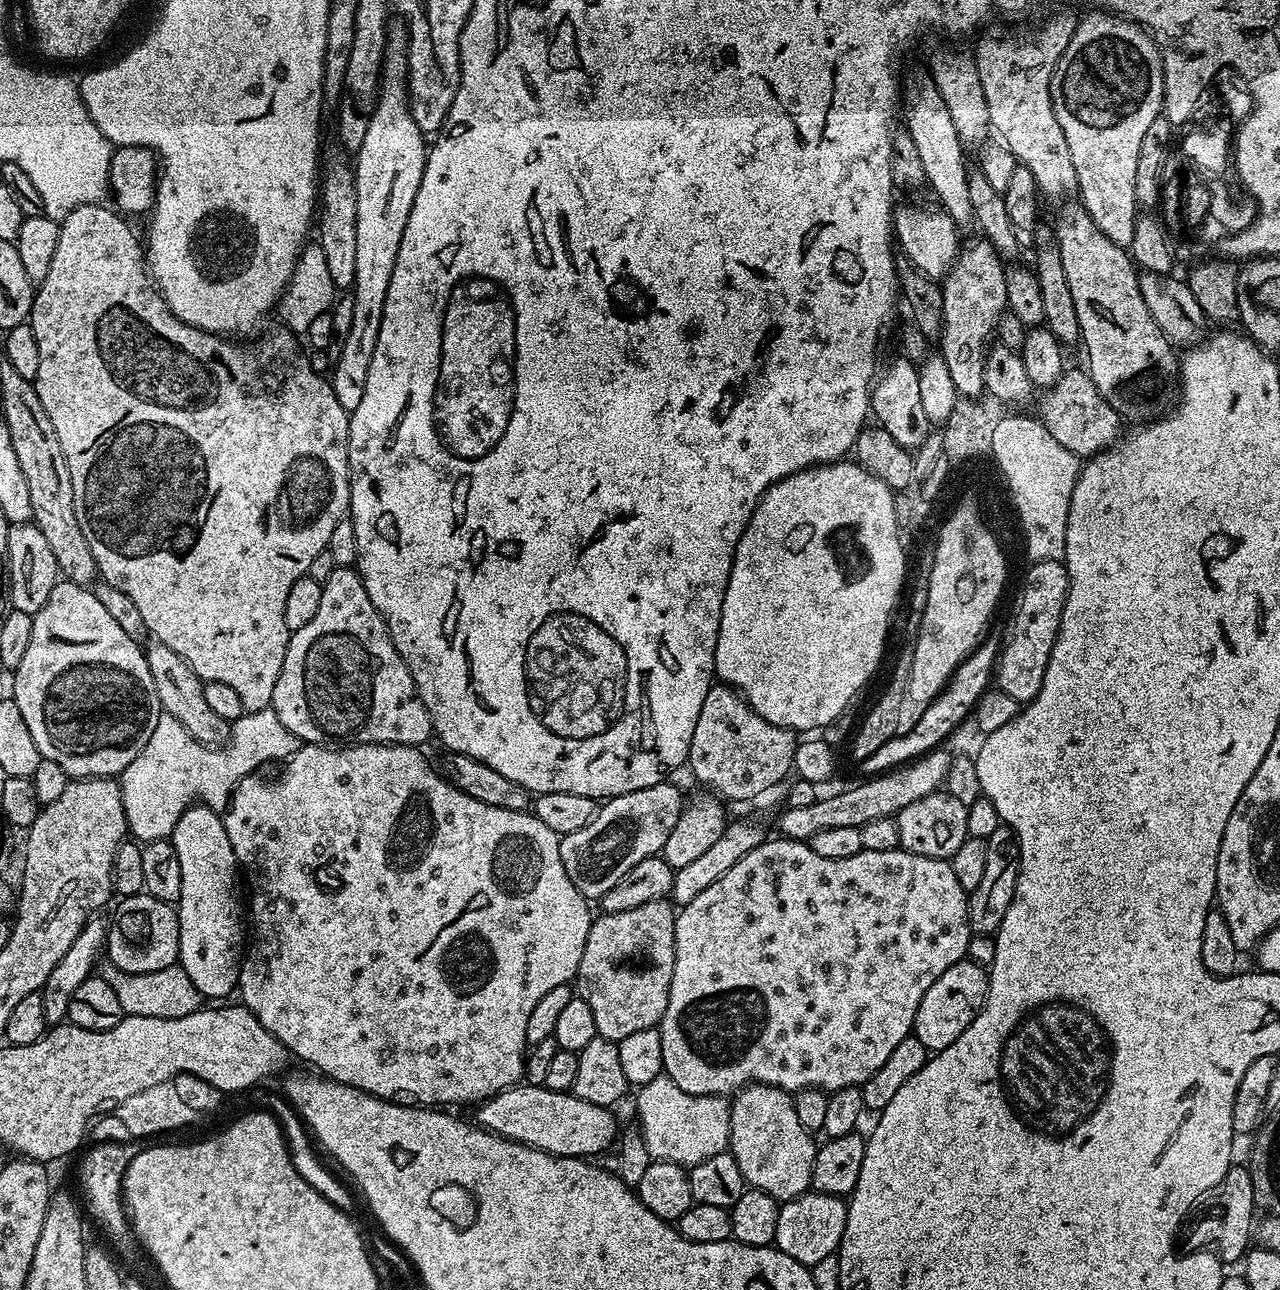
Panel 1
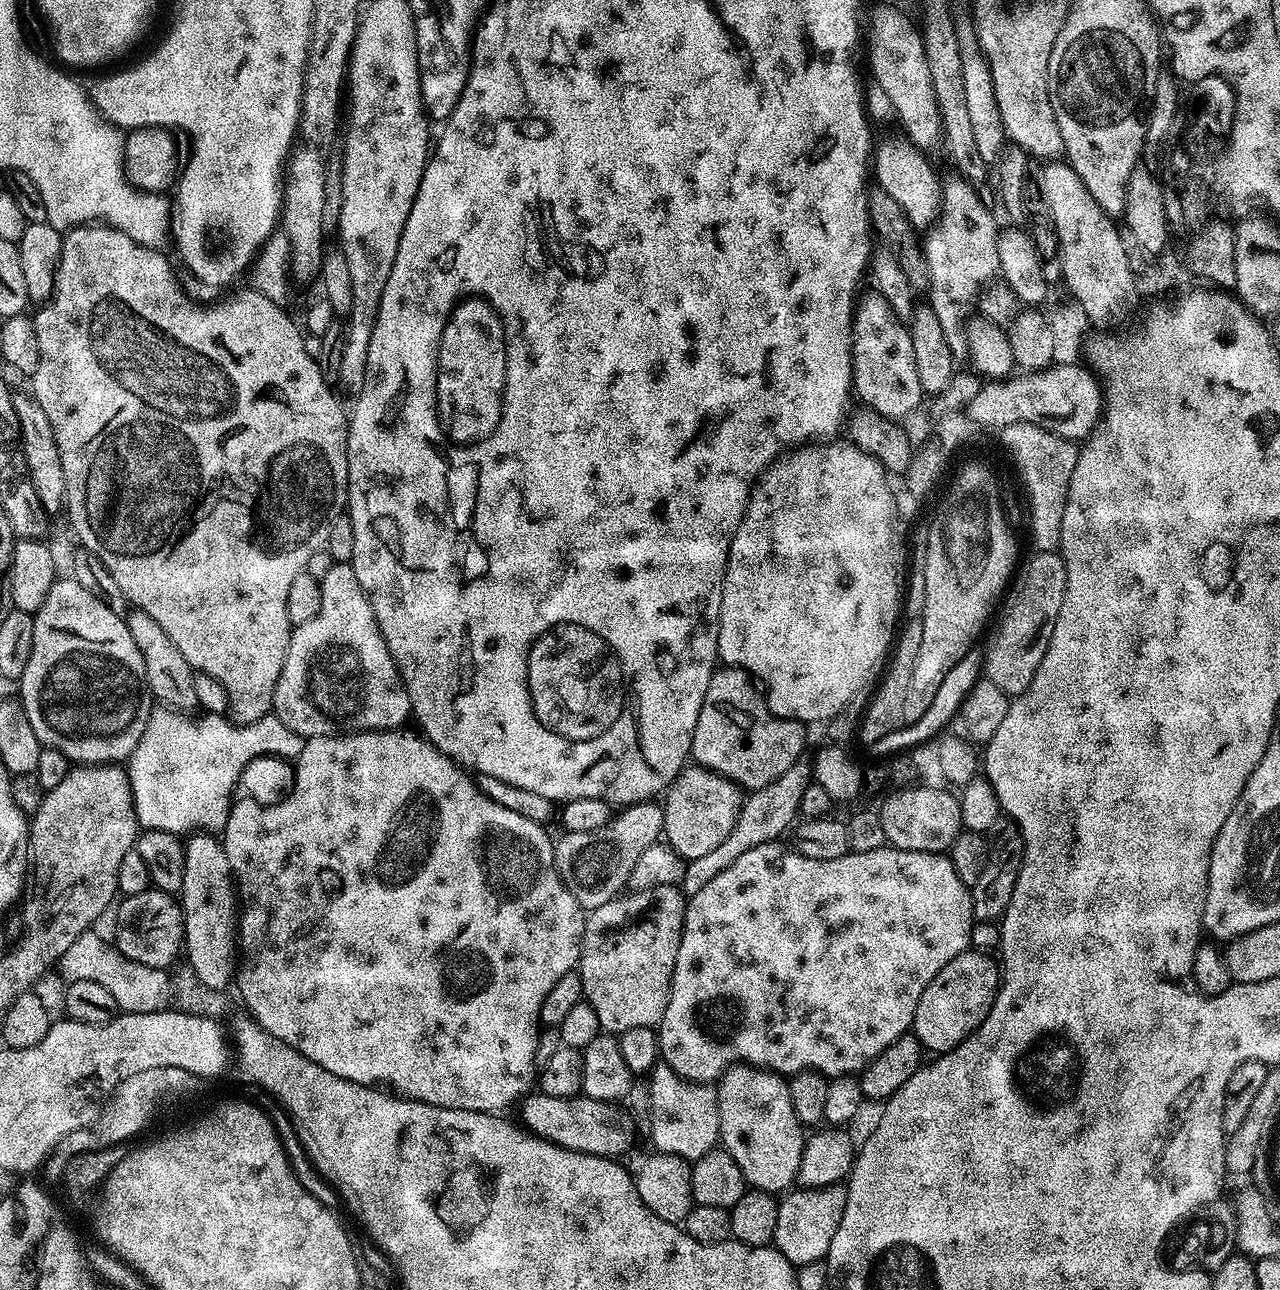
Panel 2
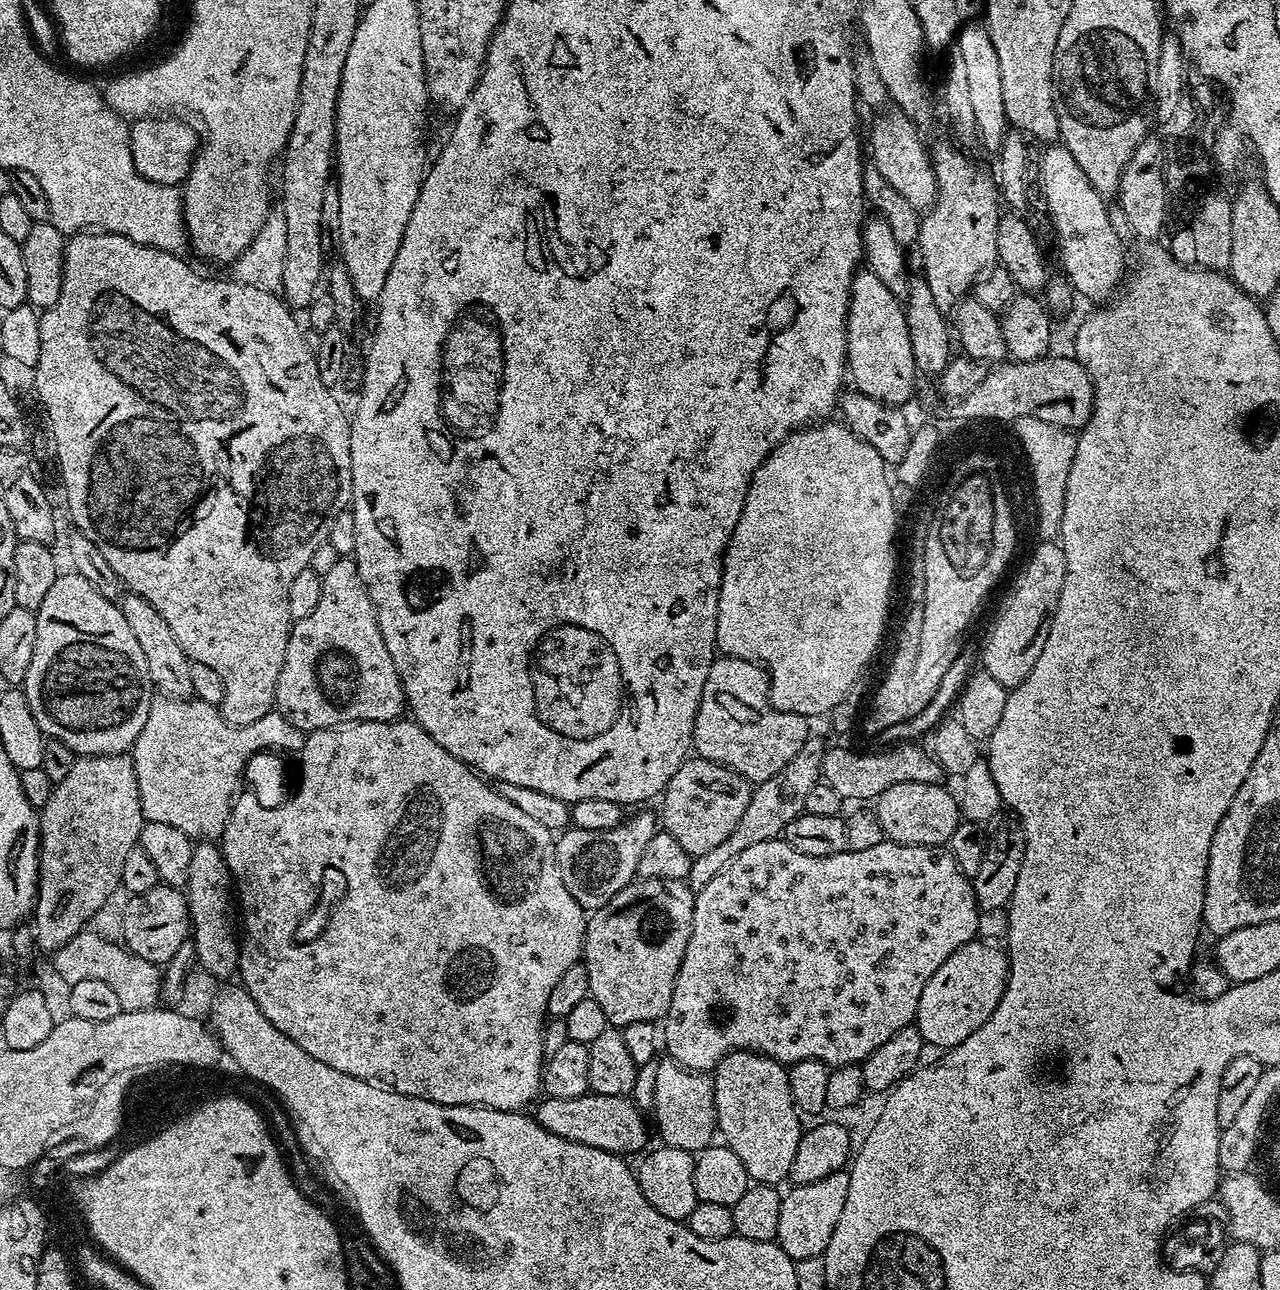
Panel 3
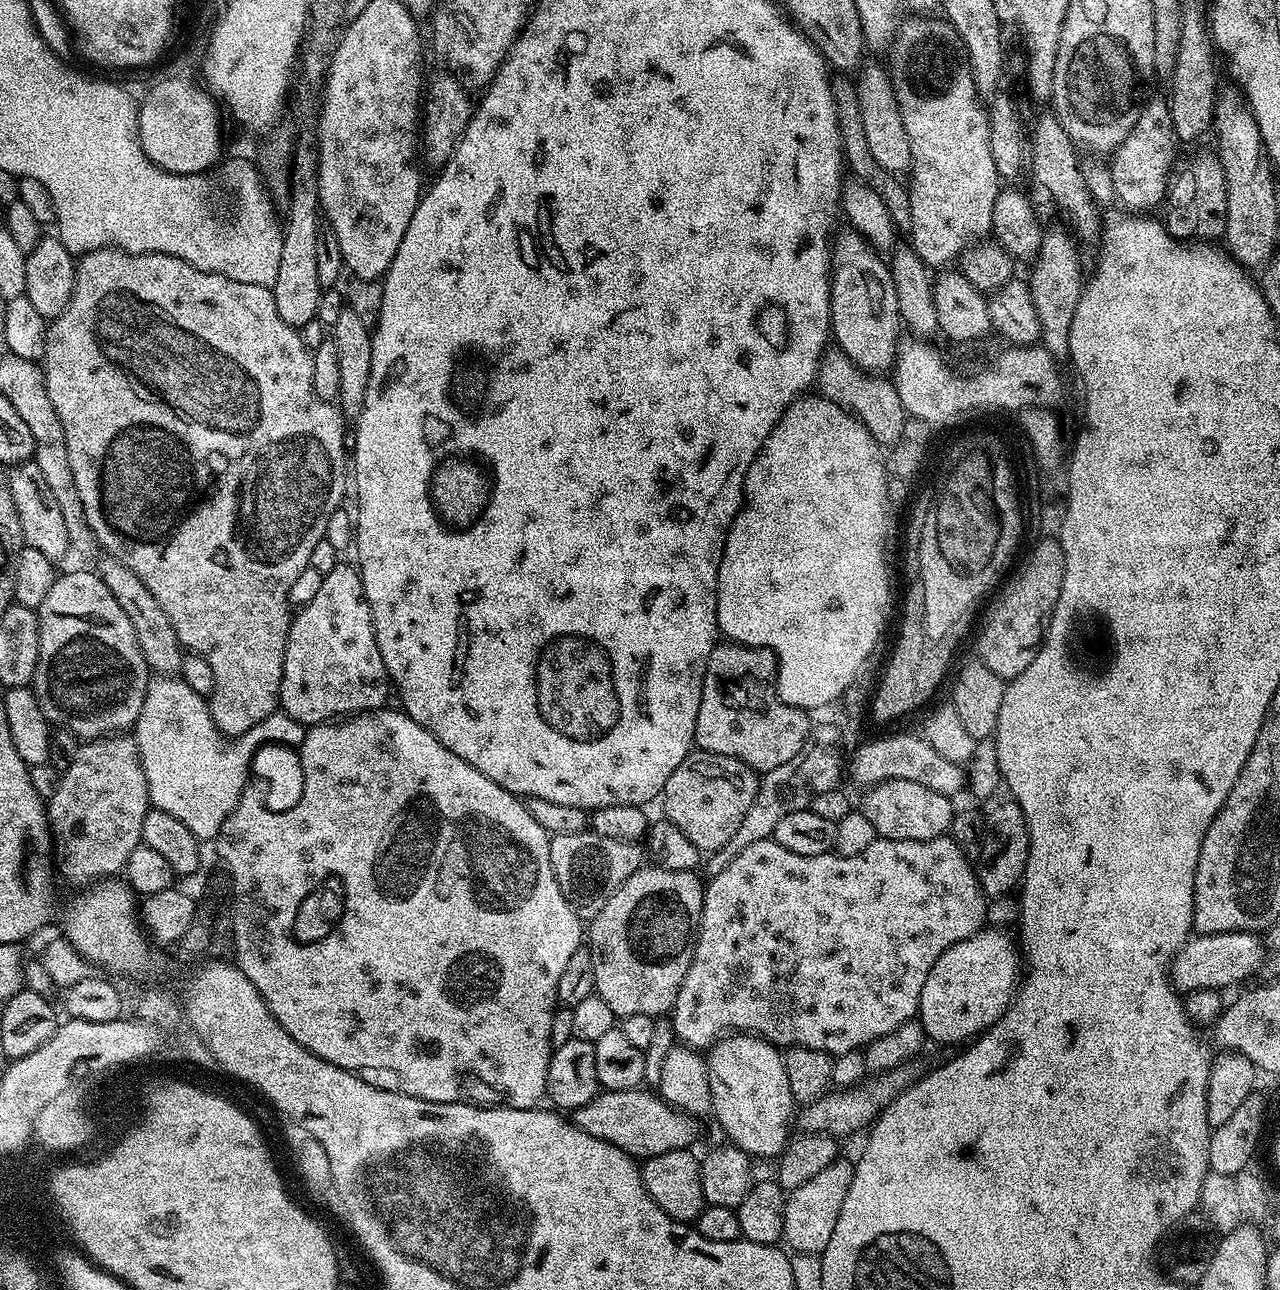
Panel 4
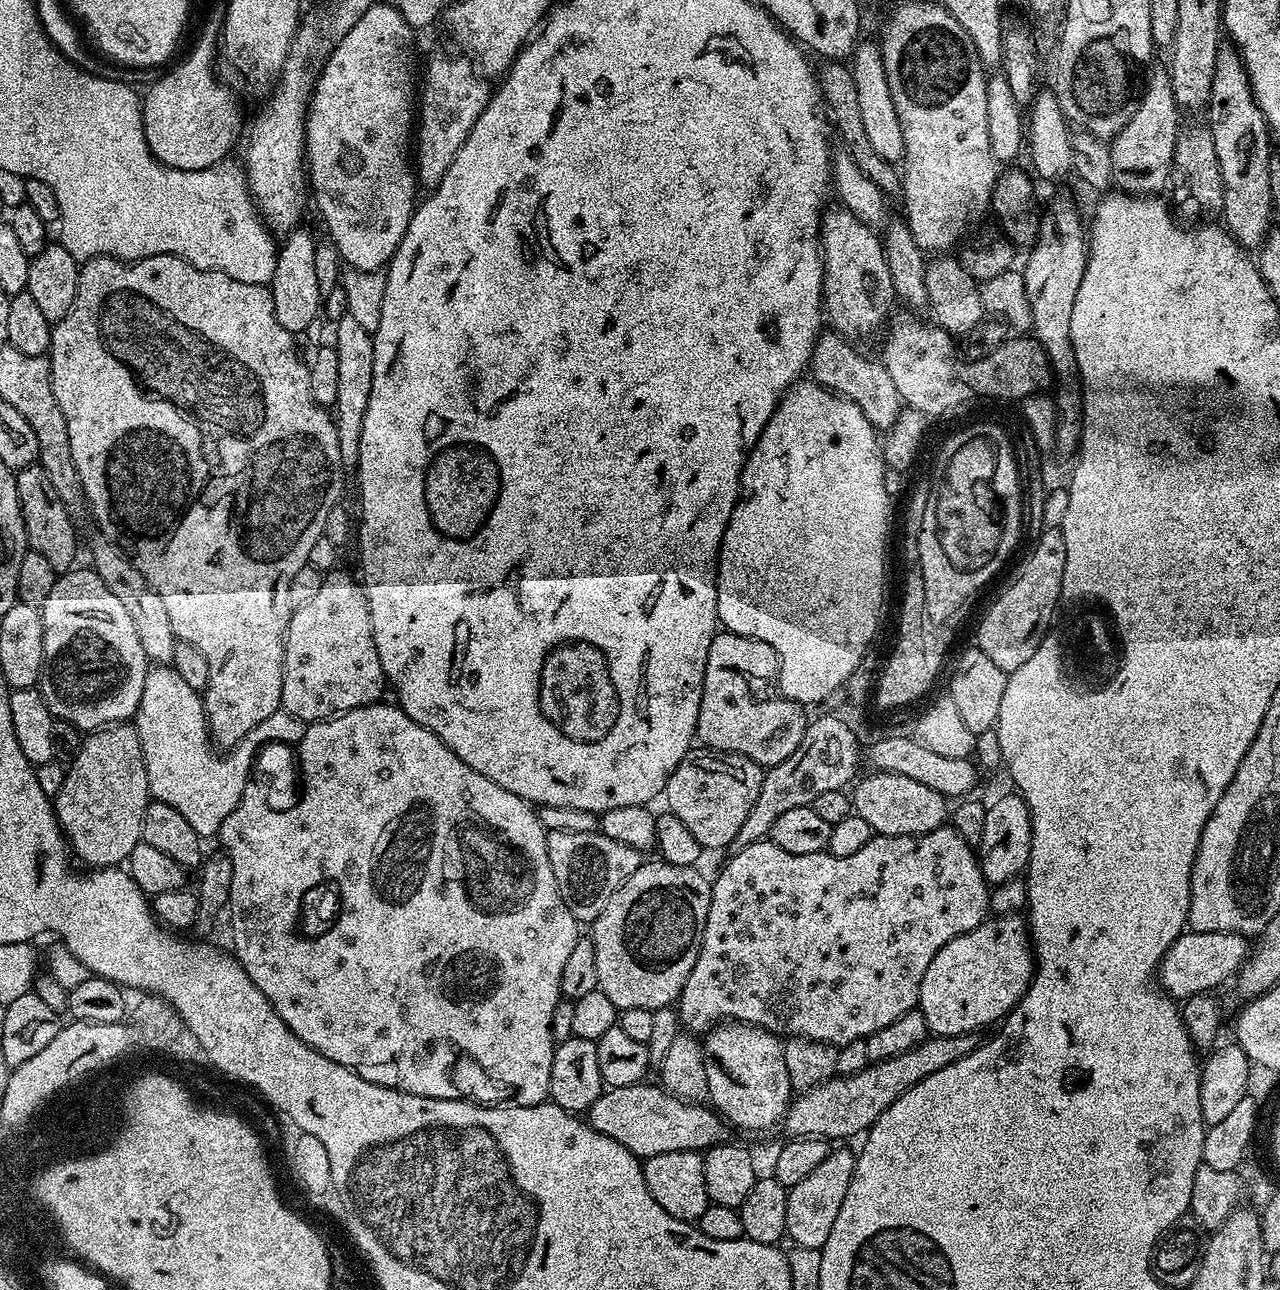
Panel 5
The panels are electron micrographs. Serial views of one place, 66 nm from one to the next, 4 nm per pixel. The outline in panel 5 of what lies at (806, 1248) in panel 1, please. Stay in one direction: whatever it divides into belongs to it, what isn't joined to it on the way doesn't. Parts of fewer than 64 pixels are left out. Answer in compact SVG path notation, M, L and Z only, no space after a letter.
M836 1146L829 1151L826 1158L822 1158L822 1163L813 1170L811 1174L806 1174L798 1186L788 1189L788 1201L786 1202L786 1236L797 1248L819 1248L830 1238L830 1230L834 1227L834 1218L838 1218L838 1210L842 1210L842 1202L846 1198L846 1190L850 1190L850 1178L854 1178L854 1166L856 1165L857 1153L848 1148Z

